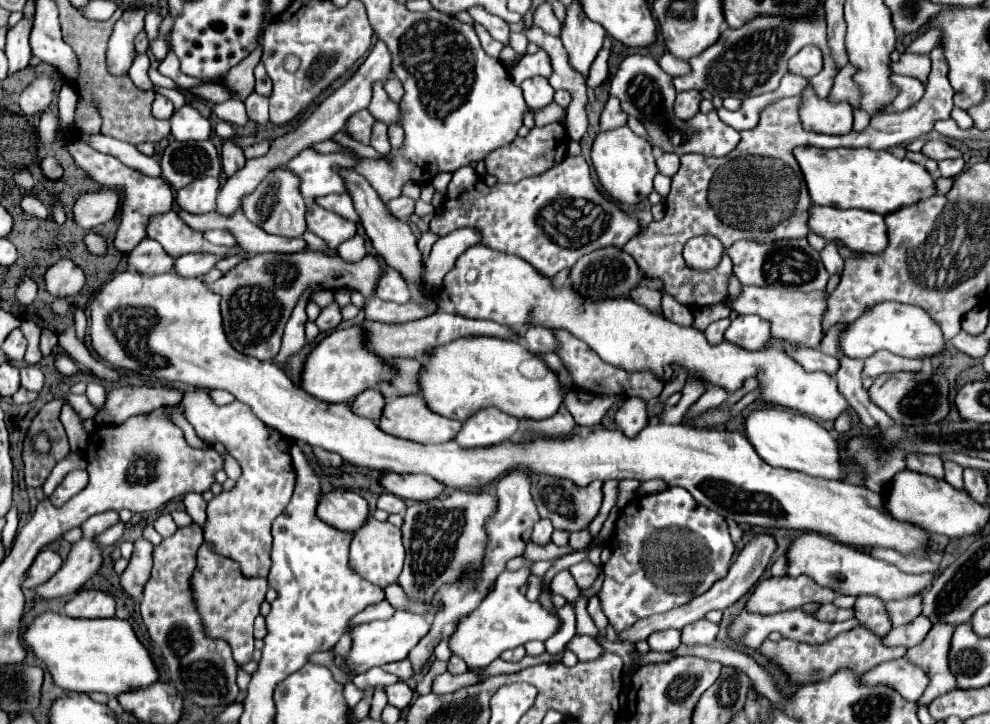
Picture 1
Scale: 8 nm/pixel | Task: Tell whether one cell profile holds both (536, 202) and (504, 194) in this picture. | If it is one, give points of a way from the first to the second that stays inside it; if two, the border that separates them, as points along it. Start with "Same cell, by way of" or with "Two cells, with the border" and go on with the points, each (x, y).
Same cell, by way of (523, 209), (503, 199)

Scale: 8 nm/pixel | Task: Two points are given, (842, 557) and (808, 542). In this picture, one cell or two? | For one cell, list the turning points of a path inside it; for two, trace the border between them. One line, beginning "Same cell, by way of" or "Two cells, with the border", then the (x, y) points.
Same cell, by way of (827, 553)

